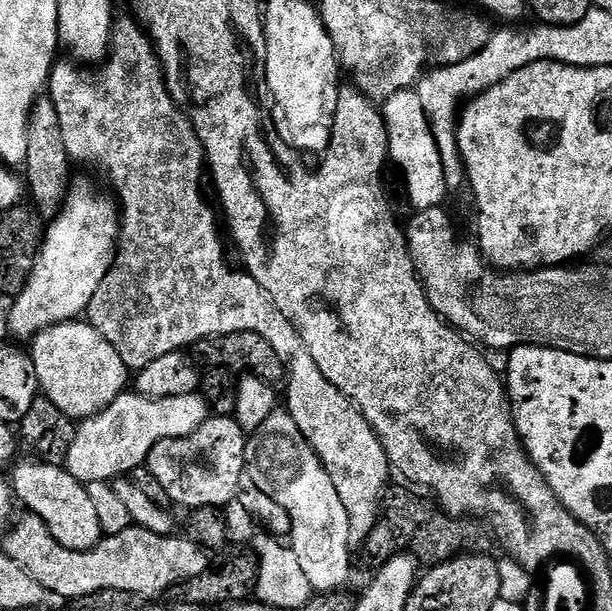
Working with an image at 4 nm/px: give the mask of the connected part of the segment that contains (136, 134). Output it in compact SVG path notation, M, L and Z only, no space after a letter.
M123 17L114 22L111 48L102 62L103 70L96 77L70 60L60 60L51 70L49 82L49 96L53 107L57 107L57 119L61 119L61 139L65 139L65 151L72 162L96 165L107 176L108 183L115 188L114 196L121 210L115 261L89 303L86 320L101 331L109 343L113 343L113 351L121 355L131 371L140 371L154 360L186 350L186 345L194 346L208 337L241 331L261 335L261 339L266 339L269 347L277 351L277 359L281 359L286 373L285 408L293 423L301 427L301 435L305 435L321 459L329 479L333 479L333 487L337 487L337 495L341 495L341 503L345 503L352 542L366 542L381 516L381 502L388 488L387 453L362 411L337 387L333 387L325 375L321 375L321 367L313 363L309 347L305 347L293 323L289 323L289 319L285 319L283 312L272 303L271 296L250 273L234 273L227 266L223 245L219 242L219 229L215 226L215 213L207 206L203 189L199 186L199 180L205 177L203 144L195 134L190 116L184 110L182 113L180 102L171 98L167 80L163 78L163 64L159 62L159 55L146 28L135 21Z

